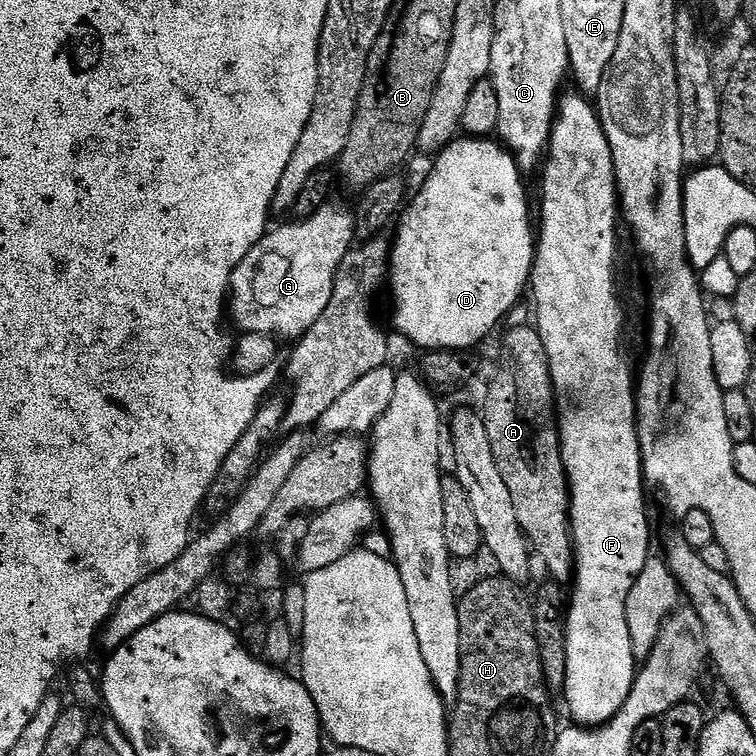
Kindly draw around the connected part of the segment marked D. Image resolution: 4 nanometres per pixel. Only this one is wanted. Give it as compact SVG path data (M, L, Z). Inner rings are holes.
M457 138L451 144L447 144L445 148L435 157L436 165L432 168L432 173L424 180L424 185L420 188L420 193L416 197L411 197L410 203L403 209L402 215L399 217L398 225L400 229L396 232L396 241L393 239L390 244L390 292L392 288L392 296L396 299L396 328L409 340L412 344L417 344L418 347L424 348L423 350L472 350L475 344L480 344L496 327L500 324L500 319L515 306L520 300L520 295L526 292L532 279L532 264L536 261L536 242L537 237L534 235L534 220L528 217L528 192L524 189L522 173L516 164L516 158L512 155L511 151L503 143L497 142L492 138Z

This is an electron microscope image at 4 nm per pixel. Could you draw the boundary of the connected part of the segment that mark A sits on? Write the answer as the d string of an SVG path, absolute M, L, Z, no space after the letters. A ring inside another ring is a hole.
M520 324L512 328L504 336L504 361L492 380L492 389L488 392L488 401L482 407L482 415L486 422L486 434L490 434L490 450L494 450L494 462L498 462L498 474L502 474L502 482L506 482L506 490L510 490L510 498L514 498L514 510L518 514L520 529L528 538L528 543L534 549L535 555L544 563L544 568L549 572L551 579L561 586L568 586L573 583L574 569L576 566L576 549L572 543L572 497L568 490L568 476L564 473L564 459L560 449L560 426L556 415L556 393L552 391L552 375L546 358L546 346L542 346L542 338L535 327Z

